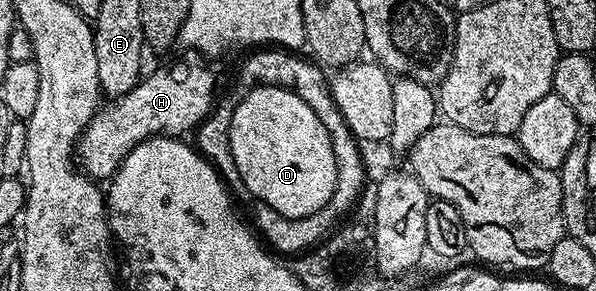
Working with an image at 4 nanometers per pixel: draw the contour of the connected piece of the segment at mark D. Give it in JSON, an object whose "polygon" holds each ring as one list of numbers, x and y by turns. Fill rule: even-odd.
{"polygon":[[256,85,249,91,252,92,240,104,237,102,233,106,232,120,228,123,230,153,234,153,234,165,238,165,244,191,252,194,256,203,265,203,270,209,282,213,282,217,297,219,318,213,318,209,334,197,338,181,332,138,326,125,322,125,318,113,314,113,302,97,283,85]]}

